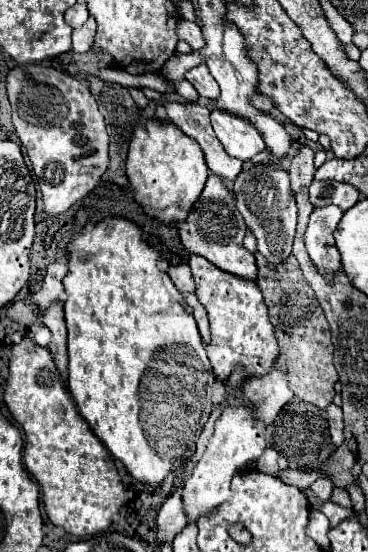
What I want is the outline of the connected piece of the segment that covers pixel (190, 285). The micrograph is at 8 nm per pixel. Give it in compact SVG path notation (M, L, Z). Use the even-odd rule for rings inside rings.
M180 264L180 266L172 266L170 270L168 270L168 274L170 274L170 278L172 278L172 282L176 284L176 288L180 290L180 292L194 292L196 290L196 282L194 282L194 278L192 278L192 272L190 272L190 266L188 264Z

